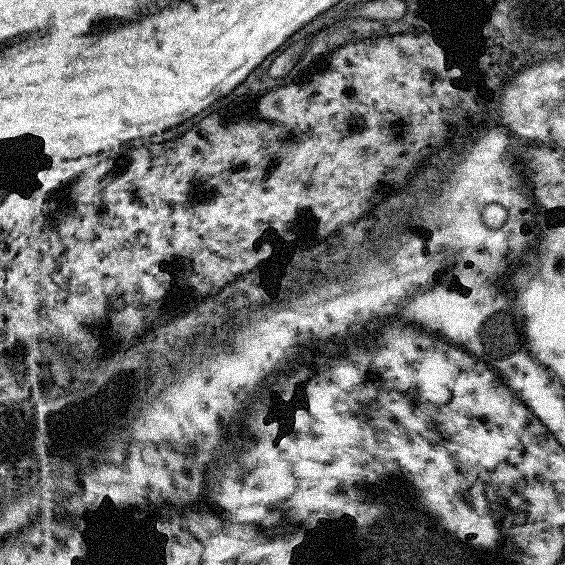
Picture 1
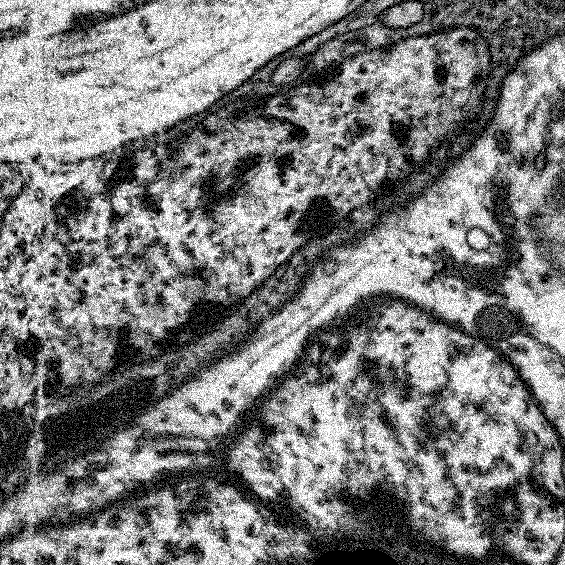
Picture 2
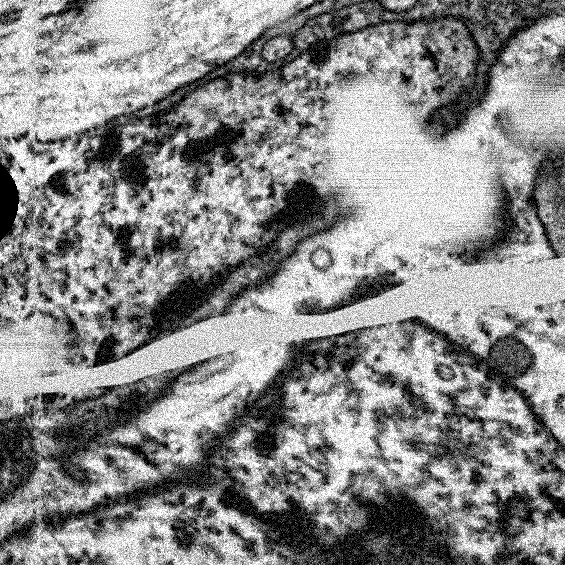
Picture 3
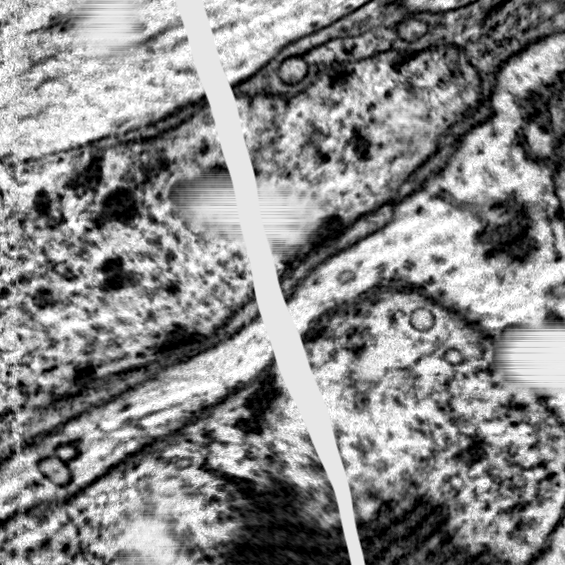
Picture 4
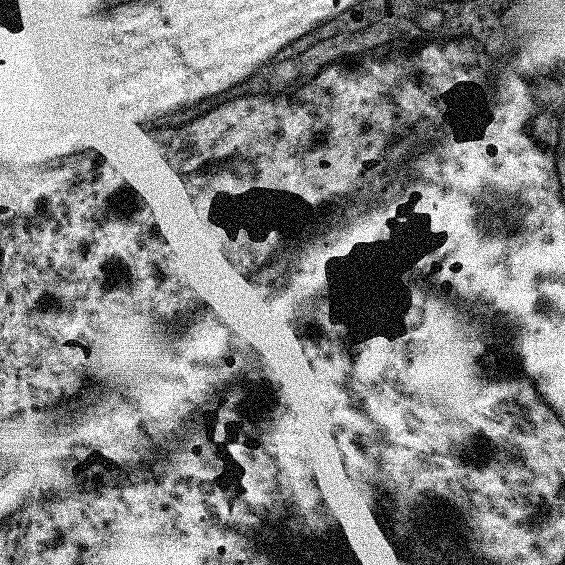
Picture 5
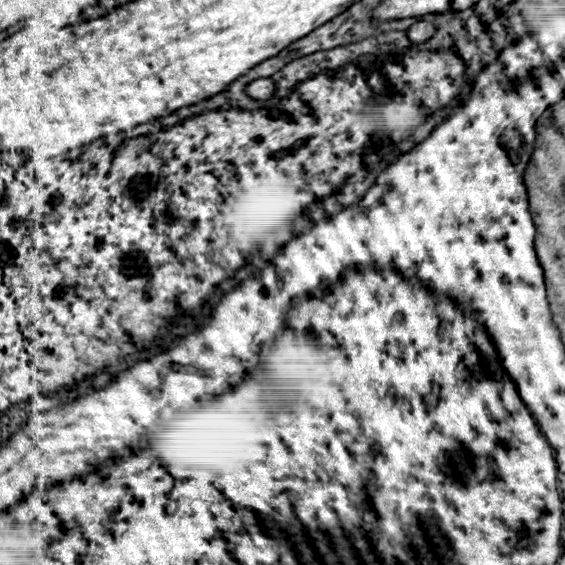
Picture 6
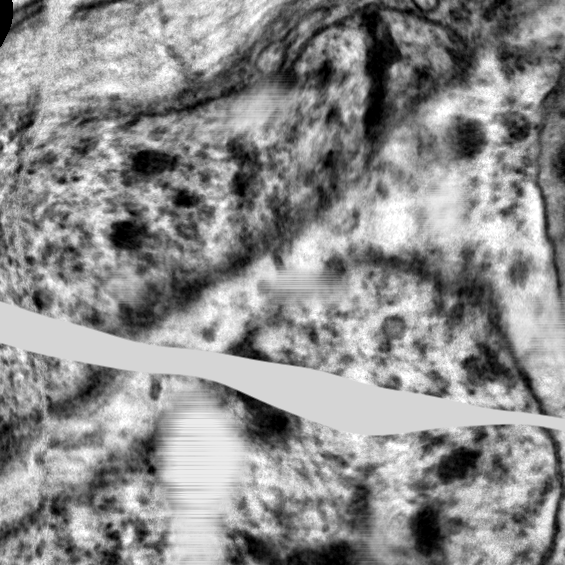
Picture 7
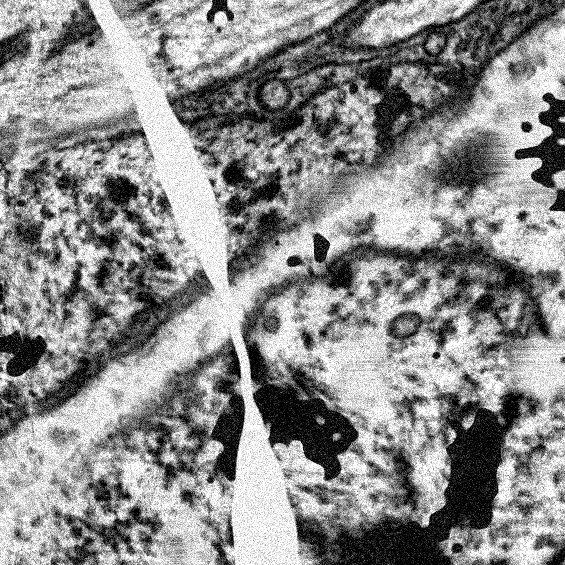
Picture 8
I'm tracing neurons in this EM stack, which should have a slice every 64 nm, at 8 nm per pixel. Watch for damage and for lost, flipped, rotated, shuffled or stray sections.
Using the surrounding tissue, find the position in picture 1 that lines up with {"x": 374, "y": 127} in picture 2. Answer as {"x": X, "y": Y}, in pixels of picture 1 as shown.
{"x": 362, "y": 126}

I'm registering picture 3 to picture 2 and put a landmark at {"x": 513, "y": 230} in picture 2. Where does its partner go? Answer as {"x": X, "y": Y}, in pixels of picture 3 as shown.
{"x": 524, "y": 206}

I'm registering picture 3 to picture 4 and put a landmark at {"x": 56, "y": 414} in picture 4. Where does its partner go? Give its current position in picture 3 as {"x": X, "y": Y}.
{"x": 79, "y": 416}

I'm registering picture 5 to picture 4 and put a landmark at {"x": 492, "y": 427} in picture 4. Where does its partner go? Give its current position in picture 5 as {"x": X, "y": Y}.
{"x": 496, "y": 427}

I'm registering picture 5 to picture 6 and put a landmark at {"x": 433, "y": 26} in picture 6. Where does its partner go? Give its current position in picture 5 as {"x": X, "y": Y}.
{"x": 447, "y": 15}

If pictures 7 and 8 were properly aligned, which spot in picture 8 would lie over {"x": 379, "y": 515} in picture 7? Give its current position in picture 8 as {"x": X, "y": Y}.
{"x": 420, "y": 488}

